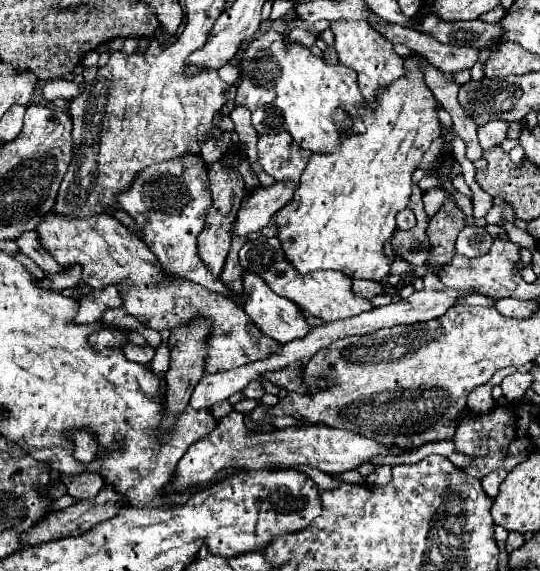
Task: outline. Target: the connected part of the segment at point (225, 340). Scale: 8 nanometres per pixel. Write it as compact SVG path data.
M46 215L36 229L38 239L42 239L42 247L62 265L82 265L84 267L84 283L102 289L106 285L118 285L120 295L124 299L126 313L138 317L150 329L174 329L186 323L192 313L204 313L214 319L214 329L208 341L208 357L206 357L206 371L218 373L226 369L234 369L256 359L264 359L270 353L280 349L280 343L262 335L250 317L236 307L224 295L208 291L202 285L190 283L186 279L168 279L162 275L162 269L150 249L142 243L142 239L132 233L126 225L122 225L112 215L94 215L86 219L74 219L70 215Z

